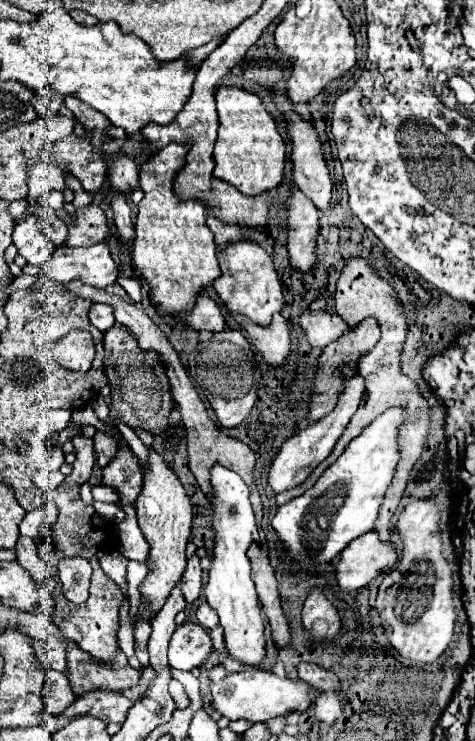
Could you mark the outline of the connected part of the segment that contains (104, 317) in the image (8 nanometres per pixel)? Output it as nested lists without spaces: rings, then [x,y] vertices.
[[[94,303],[90,307],[90,323],[94,327],[98,327],[100,331],[106,331],[110,329],[116,321],[114,321],[114,315],[112,315],[112,307],[108,305],[102,305],[102,303]]]

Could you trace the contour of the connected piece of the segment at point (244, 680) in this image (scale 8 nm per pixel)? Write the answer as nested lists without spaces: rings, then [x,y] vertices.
[[[248,667],[240,673],[230,673],[222,681],[214,683],[212,695],[220,715],[232,721],[248,719],[252,723],[260,723],[270,717],[282,717],[290,711],[306,711],[314,703],[314,699],[320,695],[320,691],[308,687],[308,683],[304,681],[294,681],[290,677],[278,677],[270,671]]]

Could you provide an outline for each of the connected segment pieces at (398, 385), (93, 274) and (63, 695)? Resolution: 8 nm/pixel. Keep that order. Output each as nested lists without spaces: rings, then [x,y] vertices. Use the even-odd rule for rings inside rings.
[[[350,259],[338,279],[338,289],[336,289],[336,295],[334,295],[334,307],[338,311],[338,315],[350,323],[350,327],[356,327],[360,325],[364,319],[368,317],[374,317],[378,323],[380,323],[380,339],[376,343],[376,347],[364,355],[360,355],[358,359],[358,369],[360,373],[364,375],[366,379],[366,391],[364,391],[364,397],[362,397],[362,403],[360,403],[360,409],[354,413],[354,417],[350,419],[344,435],[338,439],[334,451],[330,453],[328,459],[324,459],[314,471],[312,475],[298,487],[290,489],[290,491],[284,491],[280,495],[276,495],[276,505],[282,507],[284,503],[288,503],[290,499],[298,497],[298,495],[304,495],[304,491],[308,491],[316,479],[332,465],[336,463],[336,459],[344,453],[344,449],[348,447],[348,443],[360,435],[364,431],[364,427],[368,427],[368,423],[372,423],[378,415],[382,415],[386,409],[390,407],[404,407],[406,409],[406,419],[398,431],[398,443],[400,443],[400,463],[396,465],[396,477],[392,477],[392,483],[384,495],[384,503],[380,507],[380,515],[378,515],[378,521],[374,523],[374,531],[380,535],[380,541],[388,541],[390,537],[390,519],[400,503],[400,497],[404,493],[404,487],[408,483],[408,475],[414,467],[414,463],[420,459],[422,455],[422,449],[424,449],[424,441],[426,441],[426,433],[428,433],[428,419],[430,419],[430,407],[426,403],[426,399],[420,395],[416,383],[412,379],[408,379],[402,371],[400,371],[400,351],[404,347],[404,339],[406,339],[406,317],[404,317],[404,307],[400,305],[400,301],[394,299],[394,289],[390,287],[388,281],[380,279],[366,263],[364,259]]]
[[[108,243],[92,247],[58,247],[48,261],[48,277],[56,283],[80,279],[92,287],[108,287],[118,277],[118,267],[110,257]]]
[[[48,669],[46,681],[44,681],[42,699],[44,699],[44,707],[52,715],[58,715],[58,713],[62,713],[76,699],[76,695],[72,693],[70,683],[68,683],[68,679],[66,679],[64,673]]]

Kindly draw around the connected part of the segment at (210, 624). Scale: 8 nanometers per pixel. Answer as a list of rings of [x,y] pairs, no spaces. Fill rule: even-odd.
[[[202,603],[202,605],[198,607],[196,617],[198,617],[200,625],[202,625],[202,627],[208,627],[208,629],[214,629],[214,627],[220,623],[220,621],[218,621],[216,611],[214,611],[214,609],[212,609],[208,603]]]

